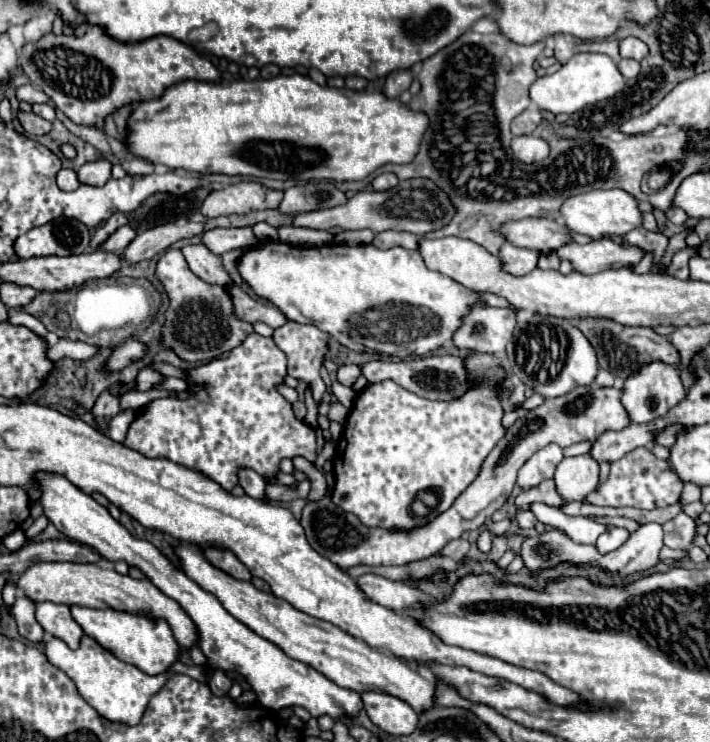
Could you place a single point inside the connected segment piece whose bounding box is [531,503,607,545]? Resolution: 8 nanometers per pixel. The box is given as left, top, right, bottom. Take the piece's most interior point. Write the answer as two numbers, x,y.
582,530

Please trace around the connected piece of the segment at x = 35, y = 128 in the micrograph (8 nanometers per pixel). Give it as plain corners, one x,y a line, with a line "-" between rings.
17,111
17,119
19,119
19,123
23,125
23,129
29,133
29,135
33,135
33,137
37,137
37,135
47,135
51,129
53,129
53,123
51,121
45,121
43,117
39,117
39,115
35,115
33,111
31,113
25,113
25,111

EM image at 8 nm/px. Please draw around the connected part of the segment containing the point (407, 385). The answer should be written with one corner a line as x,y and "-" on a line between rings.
429,355
429,357
415,357
415,359
401,359
401,361
367,361
361,367
361,373
367,377
369,383
377,383
377,381
385,381
391,379
397,385
401,385
403,389
431,399
431,401
449,401
455,399
459,395
463,395
469,387
467,379
465,379
465,367
463,367
463,357
439,357
439,355

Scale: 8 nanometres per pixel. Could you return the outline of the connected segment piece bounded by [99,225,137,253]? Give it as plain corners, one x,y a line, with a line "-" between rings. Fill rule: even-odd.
129,225
119,227
107,241
103,241
103,245
99,249
103,251
111,251
111,253
123,253
123,249
135,239
135,229
131,229

